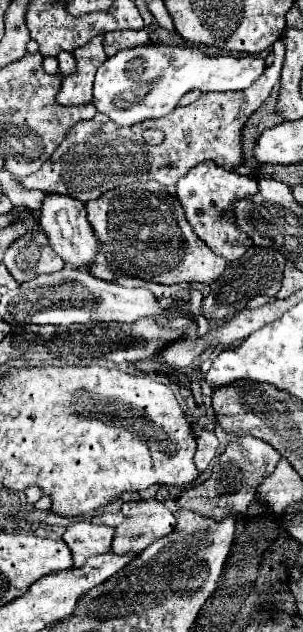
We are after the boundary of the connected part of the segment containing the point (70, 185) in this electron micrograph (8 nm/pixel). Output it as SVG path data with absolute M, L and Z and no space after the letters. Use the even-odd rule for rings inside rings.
M274 43L274 63L244 91L228 93L202 93L194 103L186 107L176 107L172 113L160 119L146 119L132 127L120 127L110 121L104 113L96 113L94 119L78 123L68 131L64 143L52 153L52 157L40 167L40 171L16 179L26 189L40 189L58 195L76 197L82 203L98 199L104 191L154 179L166 187L174 187L180 177L184 177L192 167L204 161L216 161L226 171L244 165L242 155L242 129L248 117L266 101L272 87L280 81L280 71L284 63L284 45ZM144 127L160 127L166 137L164 143L150 147L142 139Z

